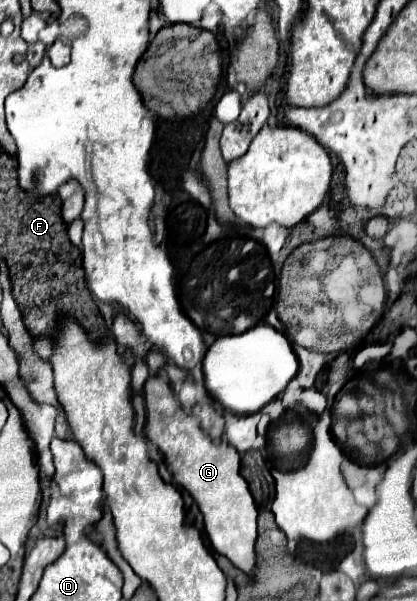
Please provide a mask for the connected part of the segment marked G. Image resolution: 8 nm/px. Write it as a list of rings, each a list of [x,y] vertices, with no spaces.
[[[153,374],[147,378],[145,388],[145,404],[147,404],[147,438],[165,454],[165,460],[169,464],[169,470],[173,474],[173,480],[177,484],[181,484],[197,502],[201,514],[203,514],[203,524],[205,524],[205,534],[213,546],[213,550],[217,554],[227,556],[239,570],[243,570],[245,574],[253,576],[253,566],[255,566],[255,540],[257,540],[257,504],[249,492],[249,484],[245,482],[245,478],[241,476],[241,456],[239,452],[223,438],[213,440],[209,434],[205,434],[201,430],[201,424],[197,422],[195,416],[189,416],[183,406],[179,404],[169,380],[161,374]]]

